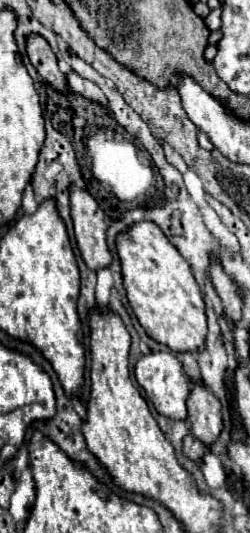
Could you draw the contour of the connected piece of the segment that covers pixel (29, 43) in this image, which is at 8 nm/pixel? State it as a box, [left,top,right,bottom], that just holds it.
[26,34,68,92]

